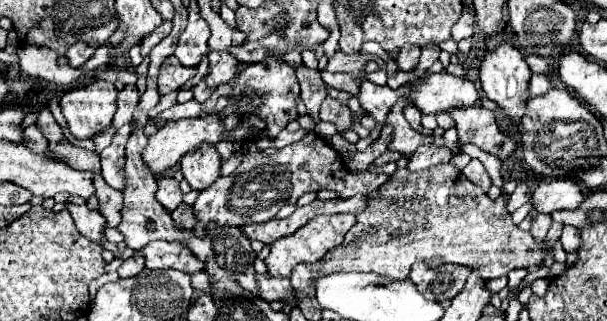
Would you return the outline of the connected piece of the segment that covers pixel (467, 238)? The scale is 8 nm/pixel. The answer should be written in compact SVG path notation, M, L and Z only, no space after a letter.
M435 165L423 171L397 169L387 183L369 193L369 203L363 213L357 213L357 223L349 231L349 241L331 249L331 271L375 271L391 279L405 279L413 263L427 261L429 265L457 263L479 269L481 279L489 281L503 277L513 269L529 269L541 265L545 255L553 253L553 247L545 247L545 241L535 241L531 233L519 229L511 221L511 213L505 209L505 195L491 199L479 185L471 183L455 165Z

